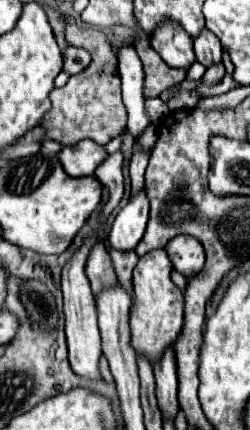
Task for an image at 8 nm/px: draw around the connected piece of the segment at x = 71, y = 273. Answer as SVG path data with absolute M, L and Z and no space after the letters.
M91 236L85 240L83 248L71 258L71 262L63 268L61 274L61 290L63 290L63 312L65 312L65 334L67 334L67 346L69 346L69 364L71 370L87 380L101 380L99 374L99 358L101 358L101 336L97 326L97 312L95 312L95 296L89 288L89 280L83 272L87 254L91 246L97 242L97 236Z

